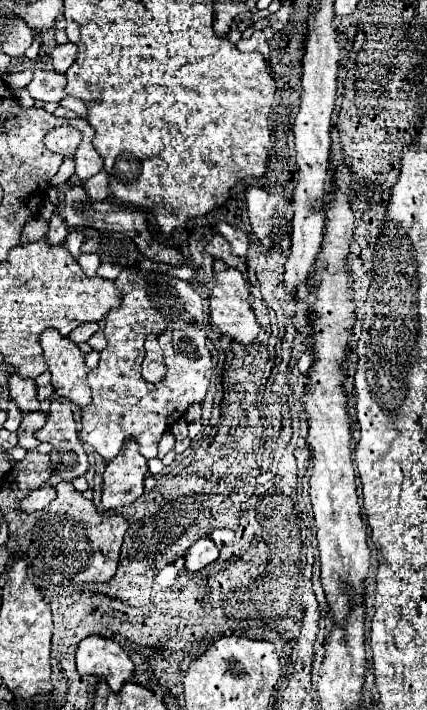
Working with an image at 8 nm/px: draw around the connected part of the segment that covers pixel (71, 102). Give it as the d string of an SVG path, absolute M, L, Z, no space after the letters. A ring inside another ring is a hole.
M68 96L66 100L62 100L60 102L60 106L64 106L64 108L68 108L68 110L74 110L78 116L82 116L82 118L86 118L88 116L88 108L78 100L78 98L72 98L72 96Z

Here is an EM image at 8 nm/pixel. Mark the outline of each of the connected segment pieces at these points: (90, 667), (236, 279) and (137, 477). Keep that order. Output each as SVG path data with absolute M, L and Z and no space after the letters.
M88 636L78 644L76 650L78 674L94 674L108 682L114 692L120 692L124 682L132 676L134 664L128 654L110 638Z
M214 260L214 286L210 290L210 320L222 334L230 336L240 344L250 344L260 332L248 296L250 284L244 280L244 276L236 268L226 266L222 260Z
M128 438L122 445L120 454L106 464L102 508L114 510L120 506L130 506L136 498L140 498L144 494L146 472L146 458L138 452L137 442Z

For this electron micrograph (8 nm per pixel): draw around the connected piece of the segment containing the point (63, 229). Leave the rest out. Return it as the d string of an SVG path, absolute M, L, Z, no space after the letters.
M54 214L54 216L50 218L50 222L48 222L48 232L46 232L48 242L50 242L52 246L54 246L54 244L62 244L66 236L68 236L68 226L66 226L66 222L64 222L58 214Z

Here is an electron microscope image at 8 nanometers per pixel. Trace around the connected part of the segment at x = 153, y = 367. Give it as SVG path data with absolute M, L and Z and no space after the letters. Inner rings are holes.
M154 334L146 336L146 358L142 364L142 376L146 382L160 382L166 374L166 364L164 364L164 356L160 346L158 346L157 338Z

